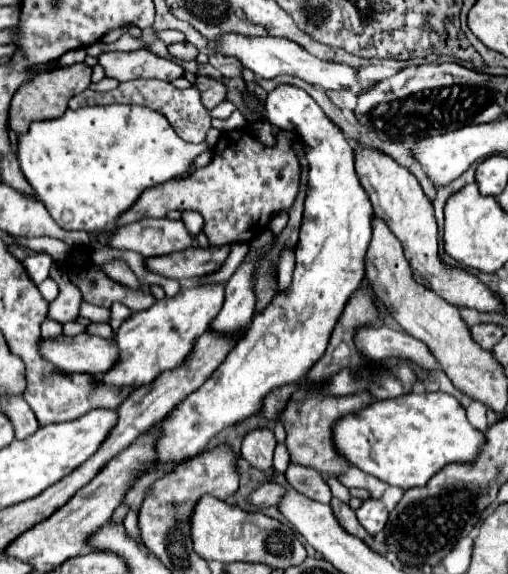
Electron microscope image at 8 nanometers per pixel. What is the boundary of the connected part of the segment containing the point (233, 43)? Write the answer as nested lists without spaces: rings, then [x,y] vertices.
[[[229,32],[225,36],[217,36],[213,40],[215,50],[225,54],[225,56],[233,56],[237,58],[245,68],[249,68],[251,72],[255,72],[257,78],[277,78],[281,74],[289,74],[289,76],[297,76],[309,84],[317,84],[325,90],[341,90],[347,88],[353,94],[359,94],[363,90],[367,90],[369,86],[361,86],[355,78],[355,70],[347,64],[339,64],[339,62],[325,62],[319,60],[315,56],[311,56],[307,50],[299,48],[299,44],[295,44],[293,40],[287,38],[273,38],[273,36],[237,36],[237,32]]]

